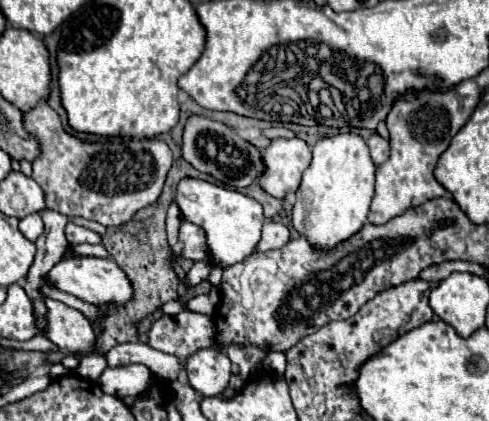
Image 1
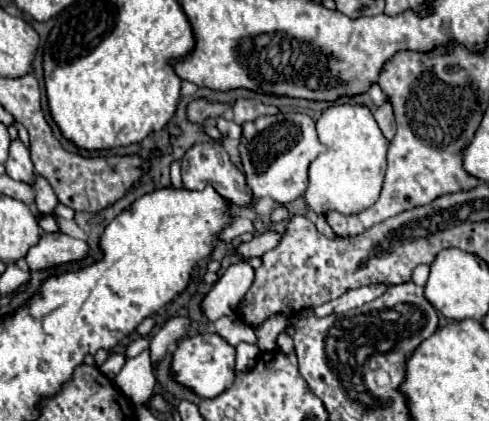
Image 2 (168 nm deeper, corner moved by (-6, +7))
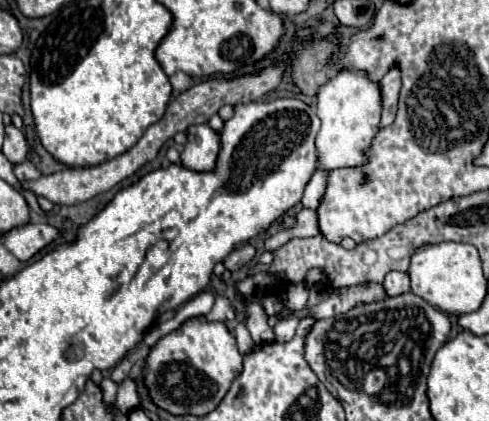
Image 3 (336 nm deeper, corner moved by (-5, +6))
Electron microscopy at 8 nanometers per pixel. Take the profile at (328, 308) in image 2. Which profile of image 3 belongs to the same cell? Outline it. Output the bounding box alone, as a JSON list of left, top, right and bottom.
[383,272,411,296]

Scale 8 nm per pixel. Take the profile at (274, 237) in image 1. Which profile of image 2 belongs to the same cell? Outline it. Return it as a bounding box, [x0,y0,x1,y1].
[236,231,280,259]

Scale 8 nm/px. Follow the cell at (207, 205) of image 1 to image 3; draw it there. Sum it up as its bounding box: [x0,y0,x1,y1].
[181,124,221,172]

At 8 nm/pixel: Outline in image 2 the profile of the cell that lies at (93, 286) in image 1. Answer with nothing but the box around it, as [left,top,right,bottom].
[24,231,88,271]

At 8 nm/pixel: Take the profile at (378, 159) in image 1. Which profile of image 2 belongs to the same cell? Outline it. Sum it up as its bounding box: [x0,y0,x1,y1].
[374,103,396,139]

